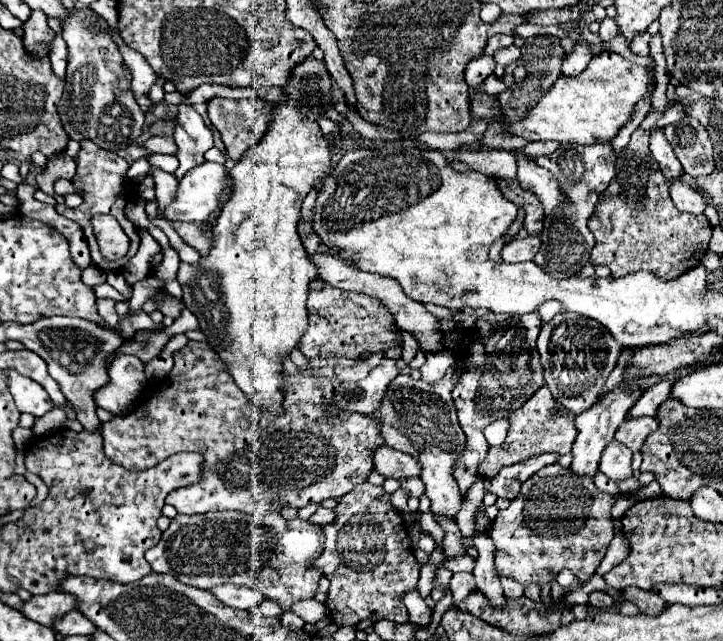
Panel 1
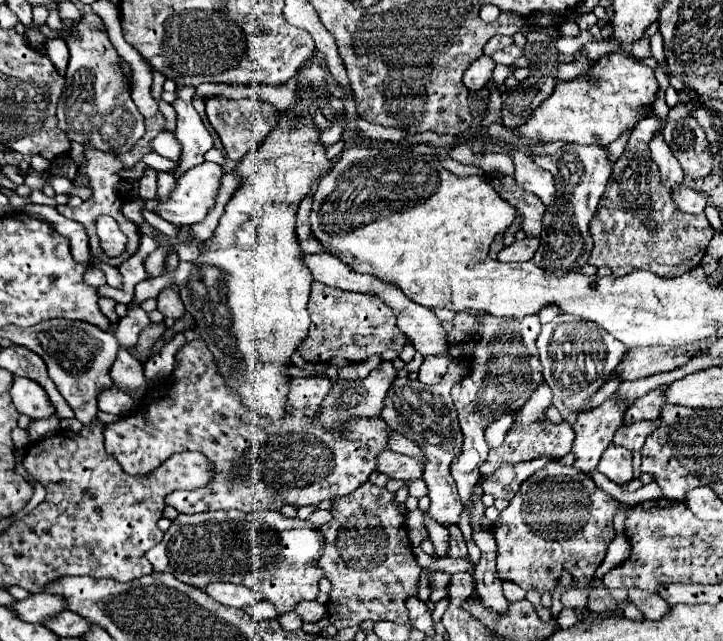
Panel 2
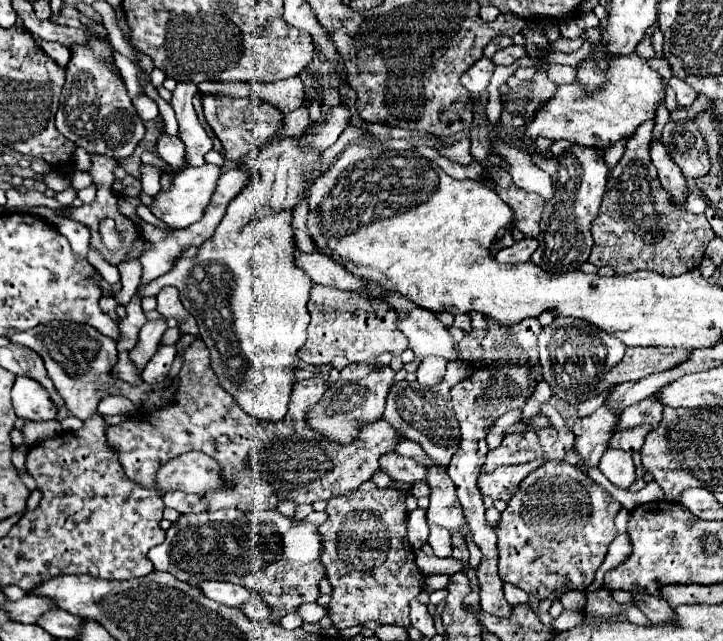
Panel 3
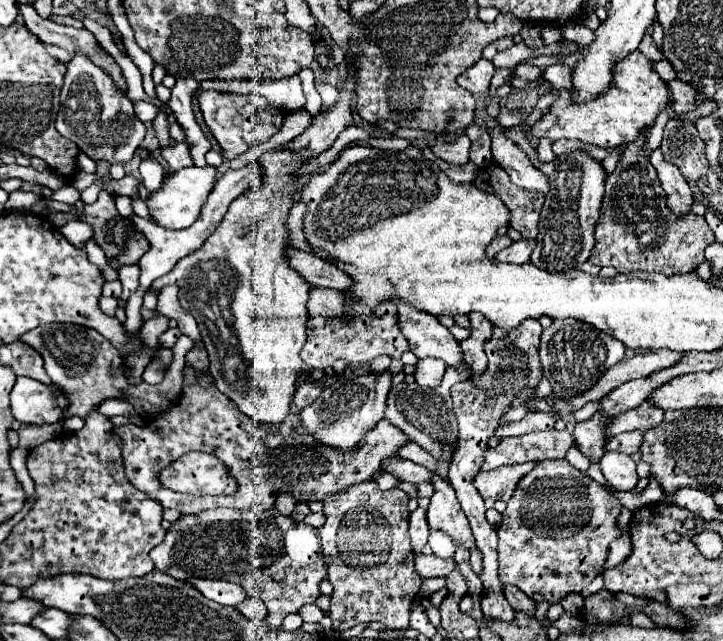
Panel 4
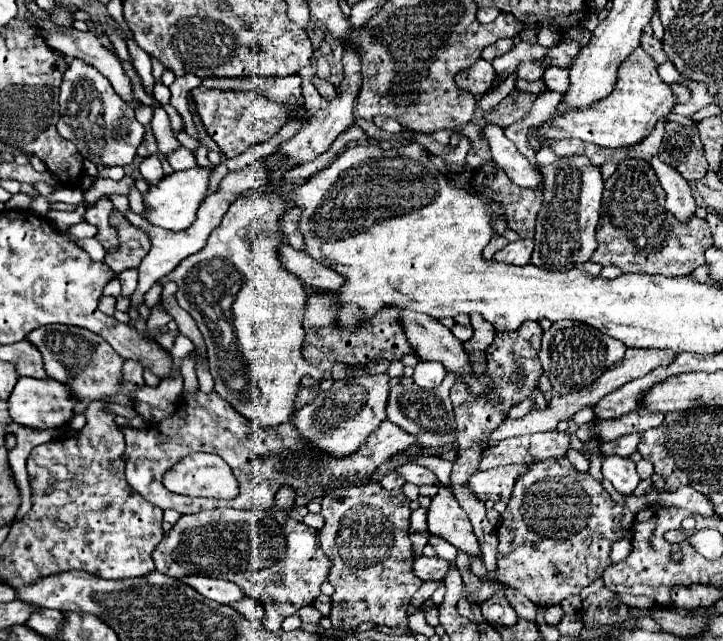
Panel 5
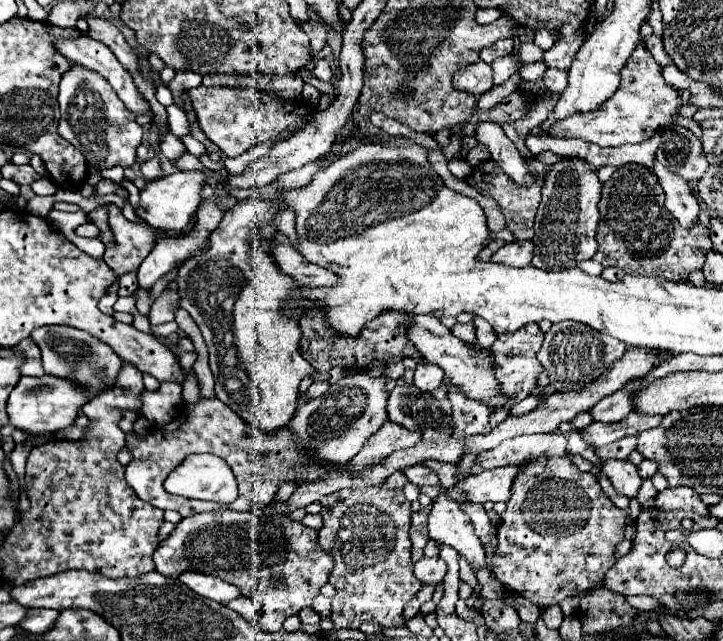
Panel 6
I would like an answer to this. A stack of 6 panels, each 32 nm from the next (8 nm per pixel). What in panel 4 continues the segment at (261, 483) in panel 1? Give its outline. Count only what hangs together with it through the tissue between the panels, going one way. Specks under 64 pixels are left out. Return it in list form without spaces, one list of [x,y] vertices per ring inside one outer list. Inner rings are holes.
[[[196,344],[188,354],[186,354],[186,362],[194,366],[196,372],[208,372],[208,354],[206,348],[202,344]],[[300,382],[292,400],[292,410],[282,424],[256,424],[244,416],[224,394],[214,386],[204,390],[200,384],[186,386],[180,394],[176,406],[172,406],[164,416],[144,424],[124,424],[116,428],[116,434],[124,442],[122,458],[126,466],[126,478],[132,486],[146,492],[152,500],[160,502],[162,508],[174,508],[180,514],[198,514],[208,508],[238,508],[238,510],[270,510],[274,508],[276,494],[286,490],[292,492],[296,500],[324,500],[332,492],[342,492],[360,482],[372,480],[380,470],[380,464],[394,456],[404,444],[412,442],[400,428],[392,426],[388,420],[364,436],[364,440],[350,452],[340,452],[334,448],[324,448],[312,440],[300,428],[300,410],[312,404],[322,394],[322,382]],[[200,410],[204,414],[200,414]],[[186,416],[186,418],[184,418]],[[208,416],[208,418],[206,418]],[[176,418],[178,426],[176,426]],[[190,450],[208,452],[218,456],[238,482],[238,492],[234,496],[188,496],[166,490],[158,482],[158,474],[164,466],[172,464]]]

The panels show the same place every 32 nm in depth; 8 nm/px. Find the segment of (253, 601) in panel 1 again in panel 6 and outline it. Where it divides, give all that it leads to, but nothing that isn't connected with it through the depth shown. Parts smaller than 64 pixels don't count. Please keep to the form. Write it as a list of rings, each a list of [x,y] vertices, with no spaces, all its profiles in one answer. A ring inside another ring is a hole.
[[[182,572],[178,576],[178,580],[184,586],[188,586],[192,592],[196,592],[204,598],[216,600],[216,602],[228,602],[228,600],[240,596],[236,586],[232,586],[232,584],[228,584],[216,576],[208,576],[204,572]]]

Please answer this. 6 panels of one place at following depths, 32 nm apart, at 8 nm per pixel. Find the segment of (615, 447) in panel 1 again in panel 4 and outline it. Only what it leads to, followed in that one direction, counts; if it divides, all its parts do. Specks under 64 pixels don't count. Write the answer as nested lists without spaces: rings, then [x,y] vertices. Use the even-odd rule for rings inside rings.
[[[608,452],[600,460],[600,468],[602,468],[604,478],[612,484],[614,490],[630,492],[638,484],[636,464],[634,464],[634,460],[628,454]]]

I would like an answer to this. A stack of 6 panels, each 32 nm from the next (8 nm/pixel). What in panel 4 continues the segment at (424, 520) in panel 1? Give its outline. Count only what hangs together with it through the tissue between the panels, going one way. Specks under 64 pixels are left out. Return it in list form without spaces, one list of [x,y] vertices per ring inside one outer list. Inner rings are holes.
[[[432,530],[432,532],[430,532],[428,544],[430,544],[430,548],[434,550],[434,554],[436,554],[438,558],[452,558],[454,552],[456,552],[456,546],[452,544],[450,536],[444,534],[444,532],[440,532],[440,530]]]

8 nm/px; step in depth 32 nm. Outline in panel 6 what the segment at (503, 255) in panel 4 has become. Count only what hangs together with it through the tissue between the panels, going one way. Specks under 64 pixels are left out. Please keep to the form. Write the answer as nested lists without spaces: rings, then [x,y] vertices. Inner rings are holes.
[[[510,242],[510,244],[502,246],[496,254],[492,254],[490,262],[514,266],[514,268],[524,268],[532,262],[532,256],[534,256],[532,242]]]

